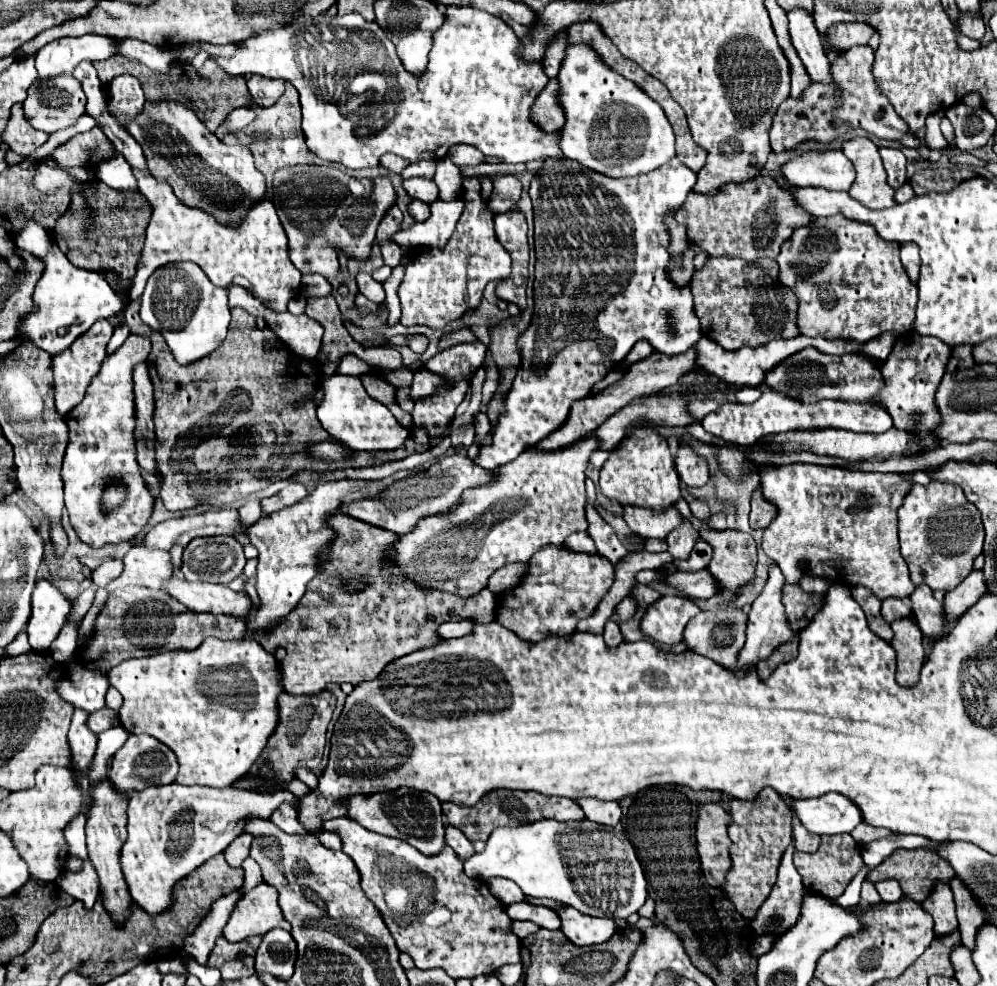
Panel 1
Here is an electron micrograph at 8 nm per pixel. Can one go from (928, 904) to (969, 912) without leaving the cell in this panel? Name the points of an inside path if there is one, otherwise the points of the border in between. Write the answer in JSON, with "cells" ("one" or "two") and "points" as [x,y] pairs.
{"cells":"two","points":[[949,884],[951,886],[954,895],[954,902],[956,905],[956,916],[959,924],[958,932]]}

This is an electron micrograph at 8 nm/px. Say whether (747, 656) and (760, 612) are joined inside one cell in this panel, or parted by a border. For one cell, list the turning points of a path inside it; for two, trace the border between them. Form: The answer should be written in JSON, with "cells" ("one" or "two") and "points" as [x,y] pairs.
{"cells":"one","points":[[749,654]]}

